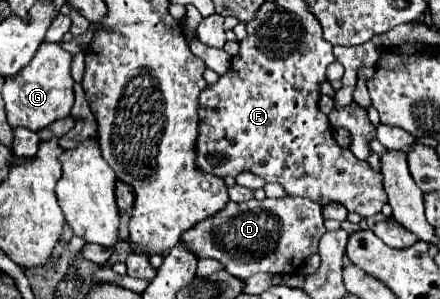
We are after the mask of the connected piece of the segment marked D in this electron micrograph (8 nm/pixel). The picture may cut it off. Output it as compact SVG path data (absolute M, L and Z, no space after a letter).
M249 199L243 203L229 201L227 207L203 221L199 221L191 231L183 233L183 239L199 259L209 257L223 263L223 267L239 277L247 279L259 271L289 275L295 273L307 257L317 253L317 243L325 233L321 205L301 199Z

